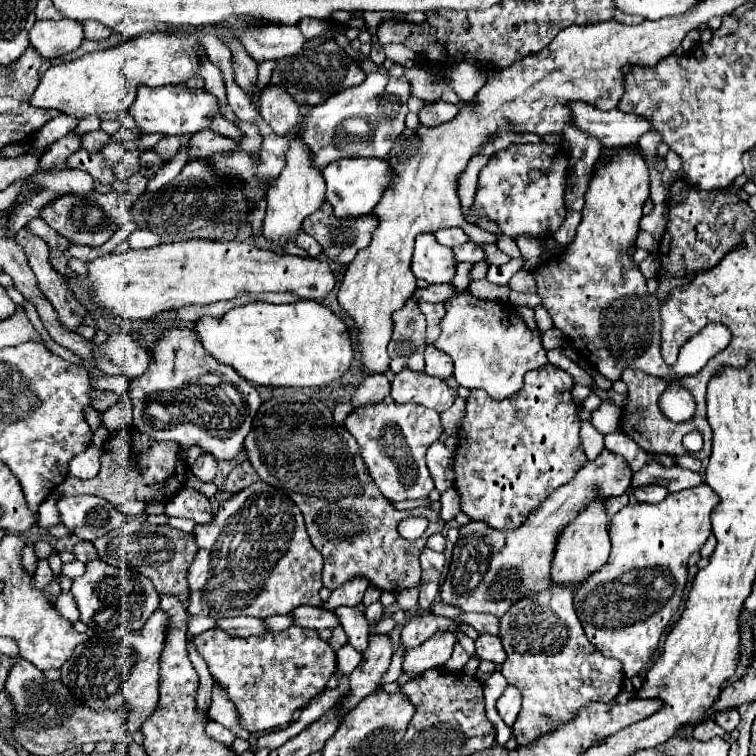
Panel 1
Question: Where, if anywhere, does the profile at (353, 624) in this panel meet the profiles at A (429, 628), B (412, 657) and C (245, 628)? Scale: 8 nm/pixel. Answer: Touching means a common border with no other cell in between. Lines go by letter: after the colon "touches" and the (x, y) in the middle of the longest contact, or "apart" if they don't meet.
A: apart
B: apart
C: apart

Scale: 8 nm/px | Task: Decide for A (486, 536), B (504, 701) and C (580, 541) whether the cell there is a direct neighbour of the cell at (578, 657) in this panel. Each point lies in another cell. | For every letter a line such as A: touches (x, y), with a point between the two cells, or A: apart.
A: touches (524, 595)
B: touches (521, 702)
C: touches (562, 584)

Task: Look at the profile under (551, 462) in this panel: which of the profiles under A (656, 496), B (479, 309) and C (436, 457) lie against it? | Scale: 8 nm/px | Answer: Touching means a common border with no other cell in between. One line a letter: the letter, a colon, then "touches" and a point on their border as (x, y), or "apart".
A: apart
B: touches (513, 394)
C: touches (453, 469)

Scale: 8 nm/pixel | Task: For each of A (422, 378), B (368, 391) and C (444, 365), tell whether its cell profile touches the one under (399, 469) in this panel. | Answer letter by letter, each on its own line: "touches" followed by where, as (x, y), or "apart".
A: touches (418, 404)
B: touches (368, 405)
C: apart

